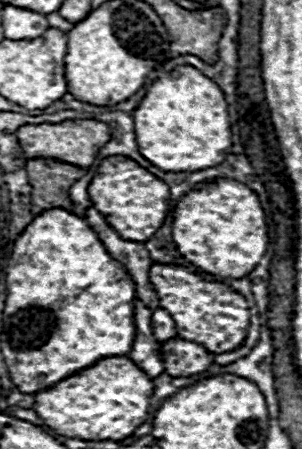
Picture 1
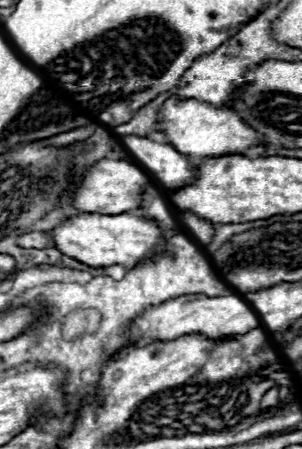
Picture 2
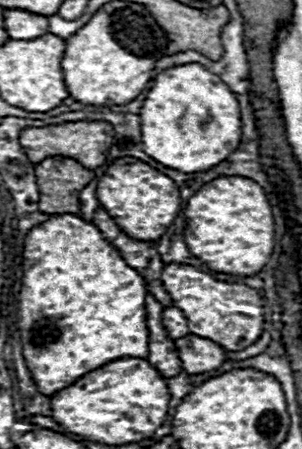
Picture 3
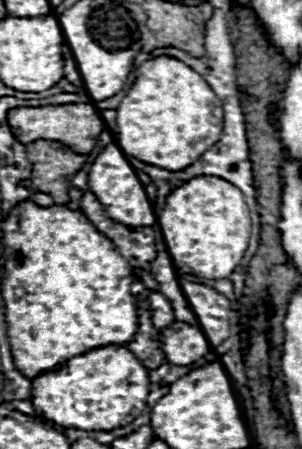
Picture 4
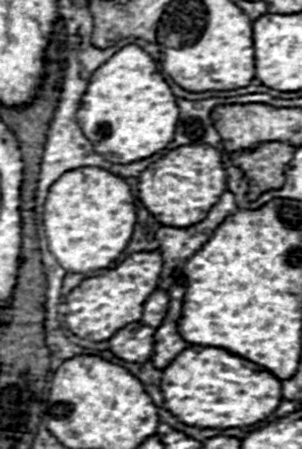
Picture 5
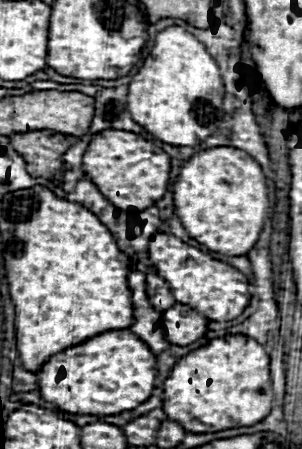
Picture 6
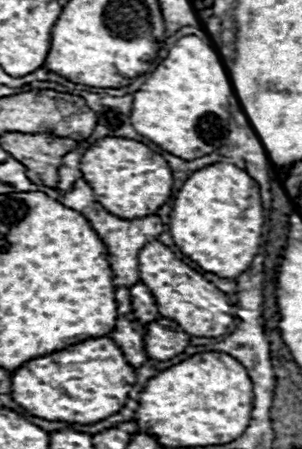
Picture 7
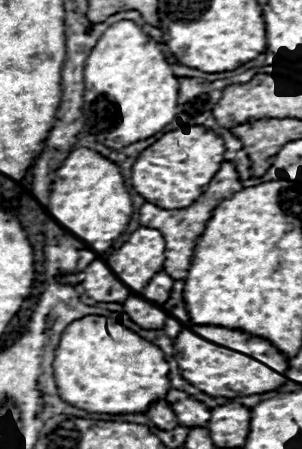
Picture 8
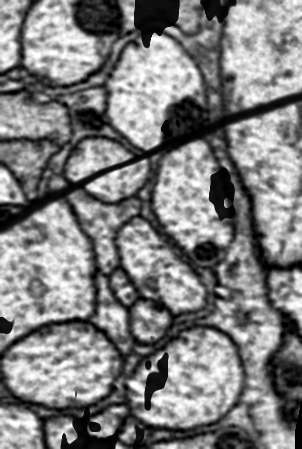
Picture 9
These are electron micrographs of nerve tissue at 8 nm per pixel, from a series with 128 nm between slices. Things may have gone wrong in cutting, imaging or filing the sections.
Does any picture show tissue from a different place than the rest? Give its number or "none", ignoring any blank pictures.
2

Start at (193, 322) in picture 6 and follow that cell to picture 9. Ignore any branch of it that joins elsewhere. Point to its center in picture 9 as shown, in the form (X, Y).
(149, 321)

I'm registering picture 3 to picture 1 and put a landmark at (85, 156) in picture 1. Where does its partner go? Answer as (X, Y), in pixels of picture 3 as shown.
(96, 163)

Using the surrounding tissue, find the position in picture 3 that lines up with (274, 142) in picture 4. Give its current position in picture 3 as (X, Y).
(293, 136)

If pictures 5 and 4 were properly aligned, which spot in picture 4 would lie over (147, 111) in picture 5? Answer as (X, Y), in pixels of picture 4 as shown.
(145, 115)

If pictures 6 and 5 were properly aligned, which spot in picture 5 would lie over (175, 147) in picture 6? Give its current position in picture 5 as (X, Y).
(137, 161)

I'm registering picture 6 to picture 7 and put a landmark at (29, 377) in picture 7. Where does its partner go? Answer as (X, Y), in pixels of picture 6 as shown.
(50, 370)

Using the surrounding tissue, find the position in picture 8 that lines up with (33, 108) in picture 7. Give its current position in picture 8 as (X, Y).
(269, 98)

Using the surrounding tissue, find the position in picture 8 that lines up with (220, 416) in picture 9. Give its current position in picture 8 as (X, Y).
(80, 398)

